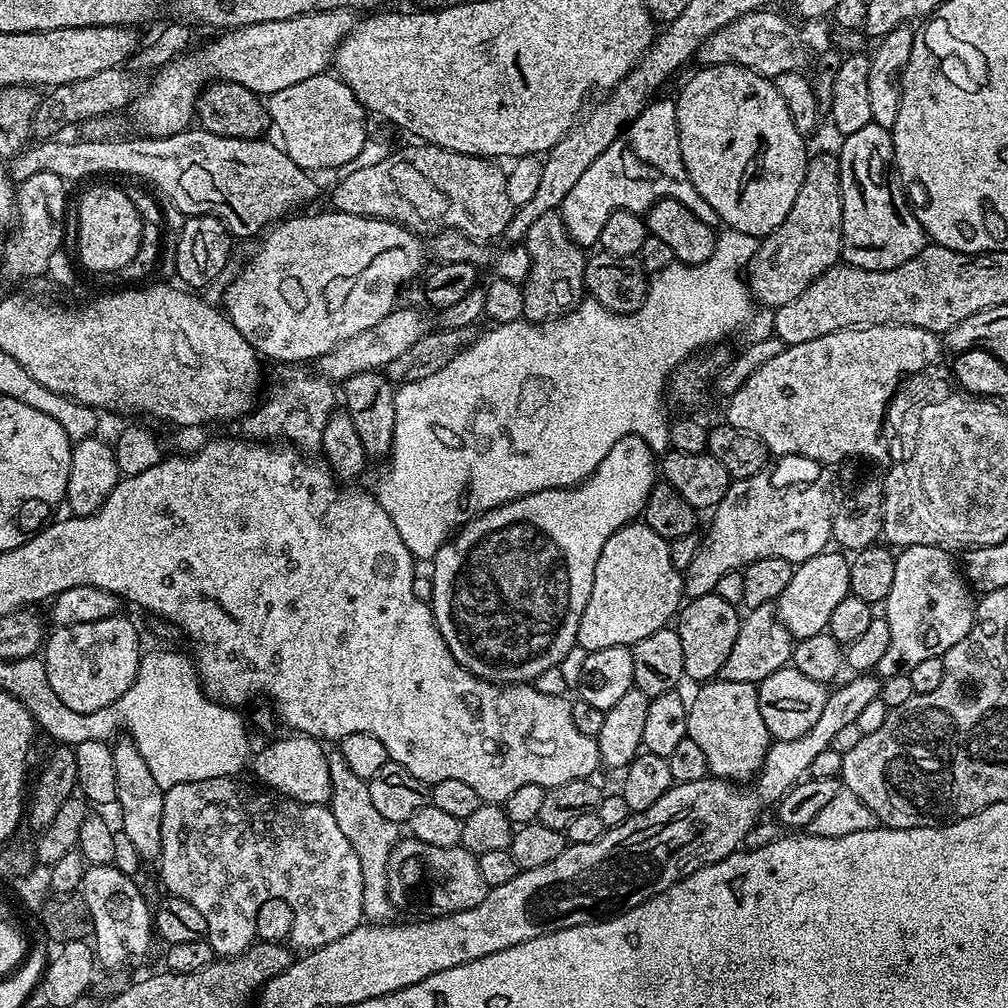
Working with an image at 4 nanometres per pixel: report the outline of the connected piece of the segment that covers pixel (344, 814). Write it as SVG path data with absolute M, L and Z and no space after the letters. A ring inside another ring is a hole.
M339 750L328 752L330 766L330 786L332 793L327 807L334 814L334 822L338 822L338 830L346 834L346 842L354 846L354 854L358 854L358 866L362 866L362 910L364 920L368 922L388 922L393 919L394 905L388 897L388 863L392 848L398 842L398 825L390 822L390 818L382 818L382 814L370 802L370 790L367 780L358 778L350 766L346 766L346 758L342 758Z

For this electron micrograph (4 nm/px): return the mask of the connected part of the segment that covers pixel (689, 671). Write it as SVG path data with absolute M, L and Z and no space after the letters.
M715 594L693 596L681 607L674 627L682 638L684 675L689 681L692 679L695 682L707 682L719 677L722 662L726 662L726 657L730 655L734 638L738 638L742 616L736 612L739 612L737 605L726 602Z

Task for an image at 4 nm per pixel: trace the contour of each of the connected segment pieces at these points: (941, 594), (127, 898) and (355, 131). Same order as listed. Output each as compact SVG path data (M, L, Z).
M910 546L895 553L894 586L886 601L890 647L875 669L881 677L905 675L925 658L943 656L954 642L970 634L976 613L974 596L952 556L949 549L934 546Z
M94 864L84 869L78 895L86 902L92 919L94 951L101 969L120 968L148 952L154 941L154 912L150 900L140 893L137 881L111 864Z
M320 73L306 78L297 85L286 86L276 91L267 99L266 107L269 112L269 121L277 128L282 140L281 145L293 162L307 172L317 172L322 168L337 170L346 162L355 158L368 139L366 133L367 113L358 102L353 91L346 86L344 80L333 73Z

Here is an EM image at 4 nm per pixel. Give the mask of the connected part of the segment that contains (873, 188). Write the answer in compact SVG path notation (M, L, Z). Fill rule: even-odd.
M877 124L862 126L854 134L843 137L844 145L838 149L840 157L840 189L842 190L842 253L843 263L853 264L862 270L894 270L894 266L902 266L910 262L923 250L926 233L918 218L912 213L912 205L908 202L905 189L894 163L894 146L892 133Z

